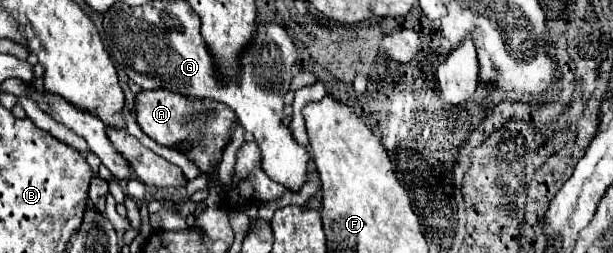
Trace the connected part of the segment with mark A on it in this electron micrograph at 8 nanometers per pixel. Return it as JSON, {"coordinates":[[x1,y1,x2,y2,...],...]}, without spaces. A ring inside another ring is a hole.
{"coordinates":[[151,90,151,92,141,92,137,96,137,104,135,104,135,114,137,114,137,122,141,126,141,130,153,138,157,144,173,148,175,146,183,146,183,142,191,142,191,154,187,156,203,174,207,174,209,170,213,170,223,156,223,150,229,142,229,134,231,134,231,126,235,122,235,112,229,106,223,106,219,102,213,100,187,100,185,96,179,96,175,92,159,92,159,90],[207,112,205,120,195,118,195,114]]}

